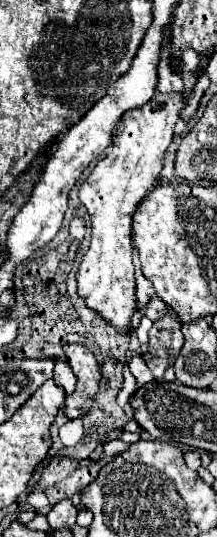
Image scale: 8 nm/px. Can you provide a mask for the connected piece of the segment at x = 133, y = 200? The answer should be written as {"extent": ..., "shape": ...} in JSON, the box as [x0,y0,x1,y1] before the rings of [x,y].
{"extent":[77,48,201,332],"shape":[[[191,48],[183,50],[181,62],[179,62],[179,74],[181,74],[181,80],[185,84],[185,90],[175,92],[175,94],[157,92],[145,106],[129,110],[129,114],[125,114],[125,118],[121,118],[119,124],[115,126],[117,130],[113,130],[113,142],[111,142],[109,154],[97,162],[97,166],[93,168],[93,172],[85,180],[85,184],[79,188],[79,198],[85,204],[89,216],[91,216],[91,226],[93,226],[91,246],[89,246],[87,254],[83,256],[83,262],[81,262],[79,272],[77,272],[79,296],[87,302],[89,308],[97,310],[107,322],[111,322],[121,332],[133,328],[131,320],[133,320],[133,314],[137,310],[135,264],[133,264],[133,246],[131,246],[131,218],[133,218],[133,212],[137,210],[139,202],[151,192],[151,188],[153,188],[153,184],[163,168],[163,154],[173,140],[173,128],[175,128],[177,120],[181,118],[181,110],[187,106],[187,100],[191,98],[191,92],[199,80],[199,74],[201,74],[199,62],[201,62],[201,54],[197,54]]]}

